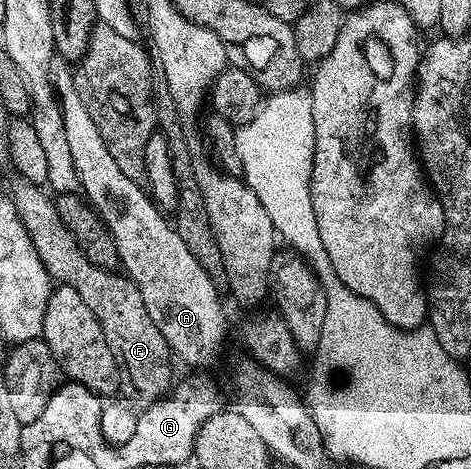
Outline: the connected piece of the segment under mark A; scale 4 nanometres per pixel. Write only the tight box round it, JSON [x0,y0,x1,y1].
[53,70,227,363]

